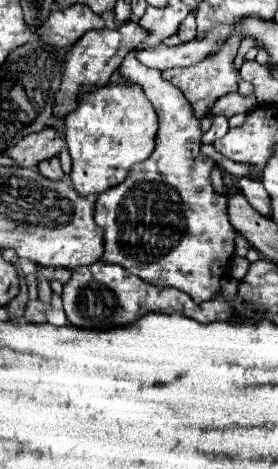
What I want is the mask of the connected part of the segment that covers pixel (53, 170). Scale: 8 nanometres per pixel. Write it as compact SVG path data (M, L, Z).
M51 158L51 160L45 160L39 164L39 172L49 178L49 180L61 180L63 178L63 170L61 170L61 164L57 158Z

